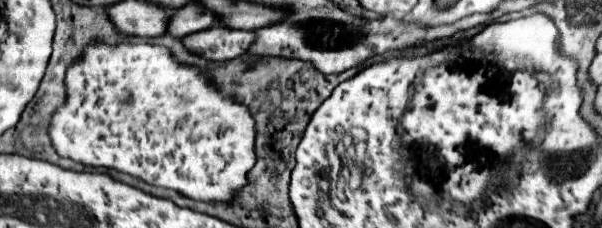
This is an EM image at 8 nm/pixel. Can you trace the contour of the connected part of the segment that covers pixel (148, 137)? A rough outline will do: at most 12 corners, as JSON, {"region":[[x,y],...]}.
{"region":[[89,44],[59,156],[203,202],[255,164],[253,116],[165,46]]}

